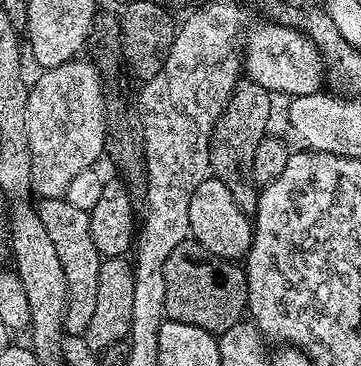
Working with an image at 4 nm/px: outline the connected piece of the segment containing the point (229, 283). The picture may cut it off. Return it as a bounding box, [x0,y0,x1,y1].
[163,241,249,337]

